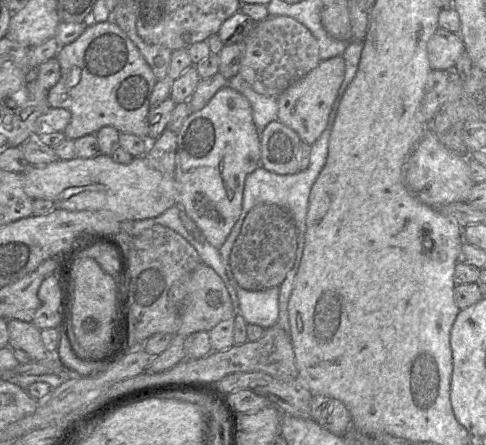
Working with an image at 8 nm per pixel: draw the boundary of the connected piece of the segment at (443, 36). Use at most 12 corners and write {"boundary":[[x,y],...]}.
{"boundary":[[438,28],[427,43],[432,70],[455,69],[465,45]]}

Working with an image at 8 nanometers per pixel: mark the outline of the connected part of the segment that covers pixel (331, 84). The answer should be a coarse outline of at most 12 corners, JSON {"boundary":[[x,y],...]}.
{"boundary":[[321,60],[278,96],[278,121],[312,145],[326,129],[344,73]]}

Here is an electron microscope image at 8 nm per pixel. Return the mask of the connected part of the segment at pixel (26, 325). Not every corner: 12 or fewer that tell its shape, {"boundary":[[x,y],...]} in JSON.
{"boundary":[[7,321],[11,349],[32,361],[50,356],[32,322]]}

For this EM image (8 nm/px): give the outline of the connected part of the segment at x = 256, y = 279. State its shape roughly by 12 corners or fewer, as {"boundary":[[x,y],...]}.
{"boundary":[[277,205],[252,208],[230,253],[241,288],[279,287],[297,229]]}

